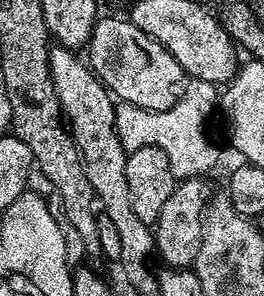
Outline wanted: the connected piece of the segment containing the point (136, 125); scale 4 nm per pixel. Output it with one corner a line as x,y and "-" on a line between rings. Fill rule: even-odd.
195,79
187,82
182,96
167,111
145,111
131,103
119,102
115,109
115,129
127,153
145,147
164,149
168,165
172,165
175,180
205,176
218,163
218,147
210,140
206,126
219,106
220,91
208,81

